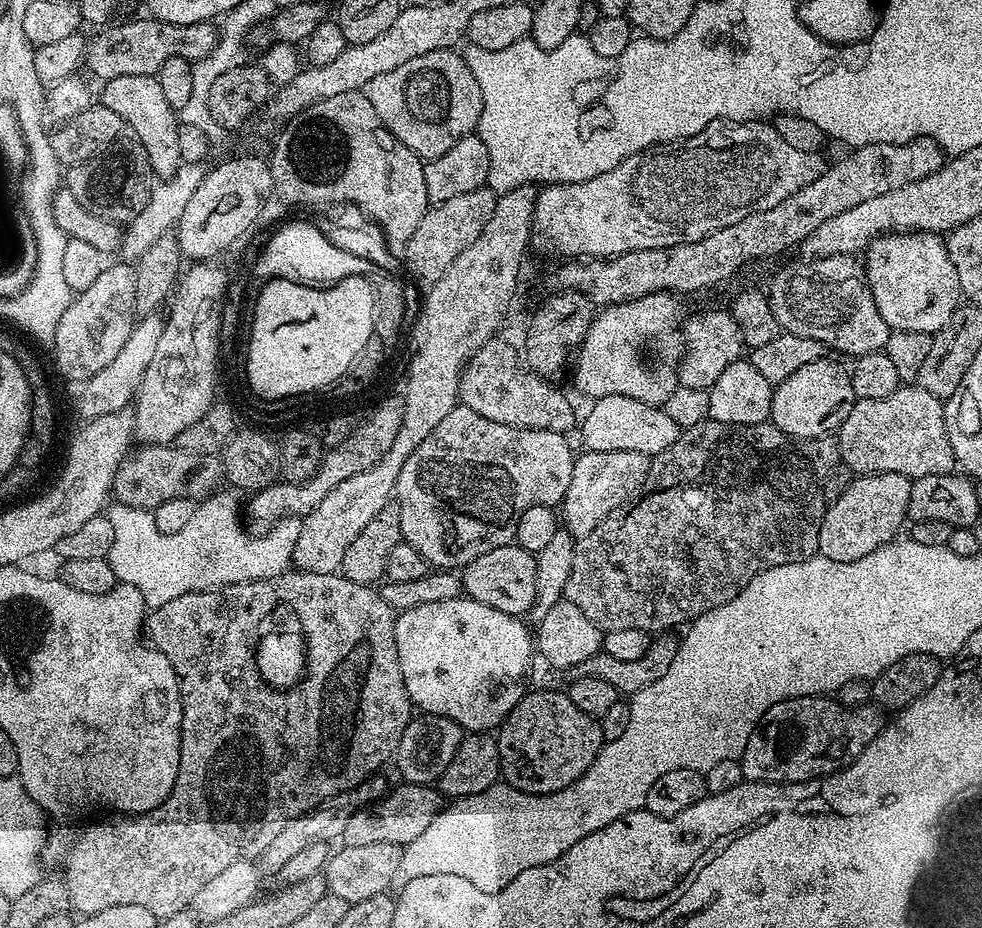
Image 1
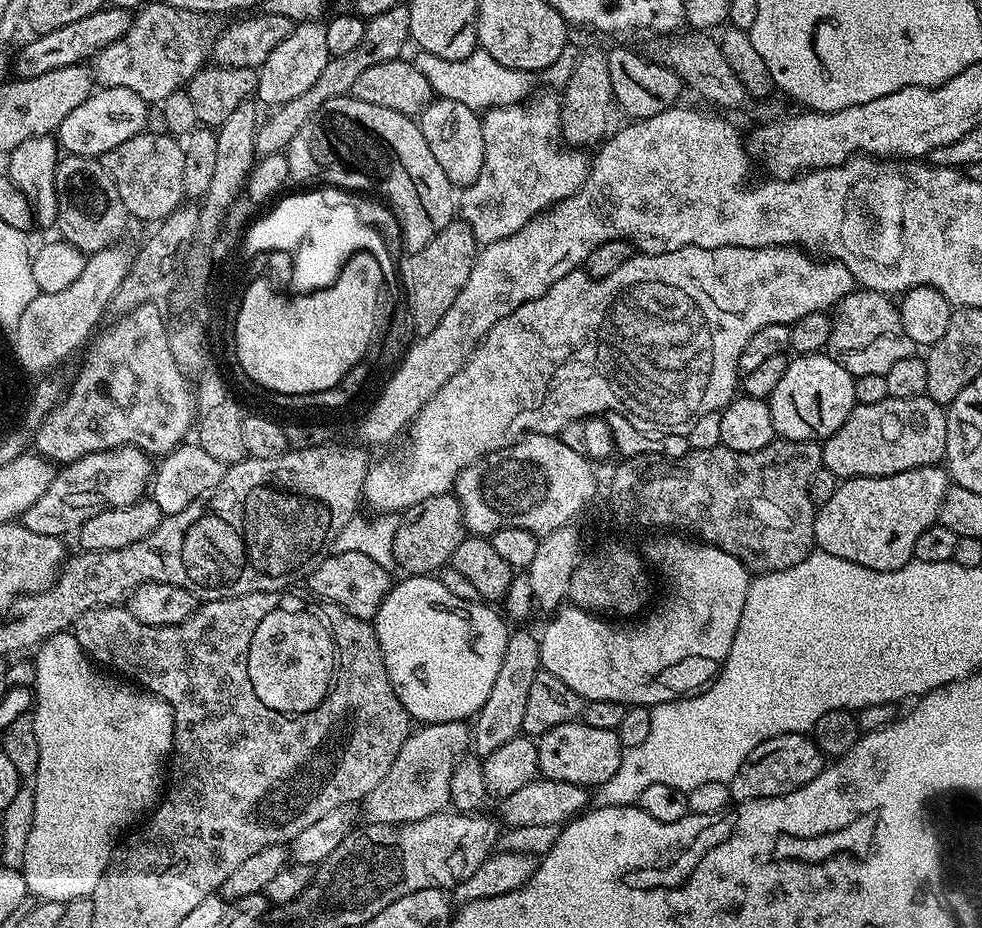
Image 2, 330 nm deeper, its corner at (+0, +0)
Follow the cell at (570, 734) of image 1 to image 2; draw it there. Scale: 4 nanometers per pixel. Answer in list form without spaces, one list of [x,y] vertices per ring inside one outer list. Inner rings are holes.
[[[573,722],[554,726],[554,730],[542,733],[538,738],[536,754],[540,767],[539,775],[543,779],[599,786],[607,782],[614,770],[618,770],[622,749],[615,732],[594,730],[594,726]]]

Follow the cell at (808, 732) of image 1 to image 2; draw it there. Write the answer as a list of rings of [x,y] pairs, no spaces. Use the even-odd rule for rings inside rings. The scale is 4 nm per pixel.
[[[802,732],[778,734],[750,750],[746,762],[738,766],[734,778],[728,784],[733,801],[761,800],[767,796],[781,796],[806,786],[826,766],[826,757],[811,735]]]

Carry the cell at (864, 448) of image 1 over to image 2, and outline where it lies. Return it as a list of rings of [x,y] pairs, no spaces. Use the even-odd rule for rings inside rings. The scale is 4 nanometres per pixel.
[[[925,394],[914,398],[898,398],[889,396],[882,402],[873,404],[857,404],[851,414],[830,434],[822,444],[822,464],[838,478],[854,476],[889,476],[902,474],[906,470],[925,468],[931,464],[939,465],[945,459],[946,430],[948,414],[943,407],[936,405],[933,397]]]

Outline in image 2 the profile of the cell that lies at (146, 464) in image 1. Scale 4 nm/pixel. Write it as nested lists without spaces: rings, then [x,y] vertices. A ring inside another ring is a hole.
[[[125,446],[114,448],[110,452],[95,452],[89,456],[84,456],[81,460],[74,461],[73,464],[63,465],[57,471],[55,478],[50,482],[46,494],[30,506],[22,517],[22,528],[25,532],[42,534],[43,536],[55,536],[64,538],[67,532],[75,533],[94,514],[98,514],[104,508],[121,508],[137,504],[138,501],[145,499],[150,485],[154,480],[154,460],[149,453],[135,446]]]

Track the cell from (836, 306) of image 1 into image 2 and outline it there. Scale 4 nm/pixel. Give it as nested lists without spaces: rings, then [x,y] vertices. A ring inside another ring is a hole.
[[[854,290],[831,313],[832,329],[826,355],[841,364],[853,378],[862,374],[885,376],[894,362],[917,355],[918,345],[904,332],[899,307],[888,300],[891,299],[882,292]]]

